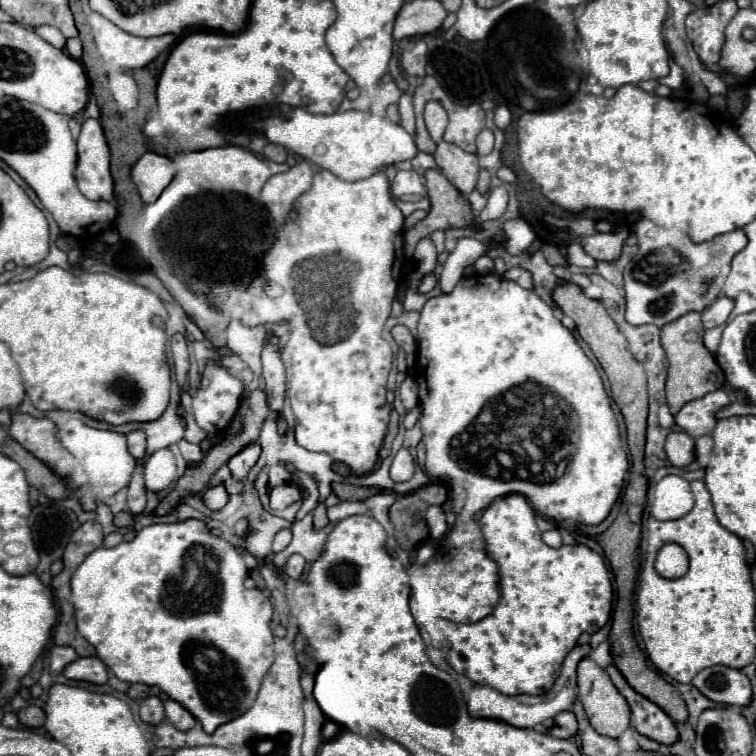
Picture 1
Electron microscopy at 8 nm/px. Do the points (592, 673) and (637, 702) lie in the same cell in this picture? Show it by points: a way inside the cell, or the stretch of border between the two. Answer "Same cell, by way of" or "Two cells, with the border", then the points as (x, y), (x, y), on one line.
Two cells, with the border (606, 670), (614, 686), (618, 688), (620, 694), (626, 698), (630, 705), (632, 726)

